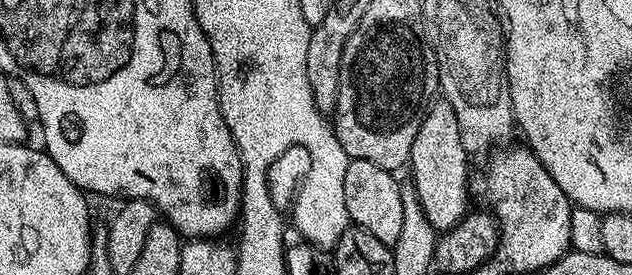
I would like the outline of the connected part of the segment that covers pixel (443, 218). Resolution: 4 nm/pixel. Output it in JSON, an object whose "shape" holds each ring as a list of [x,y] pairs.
{"shape":[[[445,99],[438,100],[432,105],[430,102],[429,108],[423,114],[417,139],[413,139],[409,170],[411,169],[410,180],[414,184],[415,194],[425,211],[425,219],[429,219],[436,231],[446,231],[462,221],[469,212],[469,154],[461,143],[461,127],[457,127],[457,111],[453,111],[453,103]]]}

